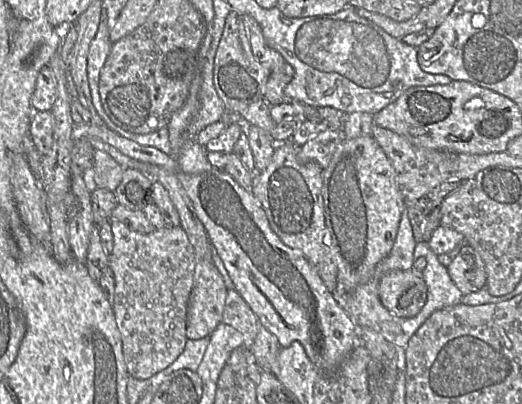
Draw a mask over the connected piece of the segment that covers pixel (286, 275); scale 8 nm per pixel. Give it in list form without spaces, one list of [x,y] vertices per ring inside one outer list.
[[[106,126],[74,127],[74,138],[99,139],[131,159],[157,165],[176,173],[198,219],[204,226],[212,247],[232,280],[234,289],[249,305],[260,324],[276,336],[281,348],[290,346],[294,341],[299,342],[316,367],[324,372],[334,372],[357,346],[363,345],[360,340],[360,329],[337,303],[333,292],[326,287],[316,269],[301,251],[290,248],[280,240],[271,229],[266,213],[255,196],[242,188],[230,175],[216,169],[200,174],[184,173],[178,169],[175,157],[156,148],[141,146],[125,139]]]

